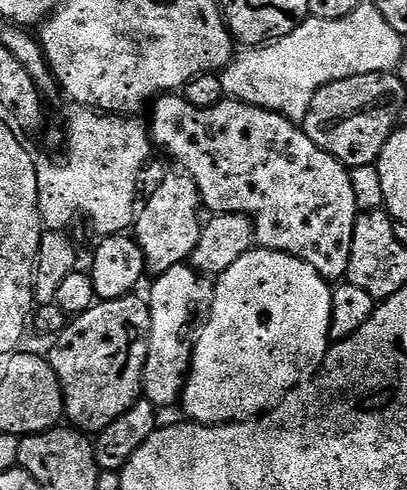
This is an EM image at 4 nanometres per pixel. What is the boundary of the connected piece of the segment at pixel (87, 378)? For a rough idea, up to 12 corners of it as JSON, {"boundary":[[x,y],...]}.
{"boundary":[[150,305],[75,315],[48,351],[75,429],[142,396]]}

